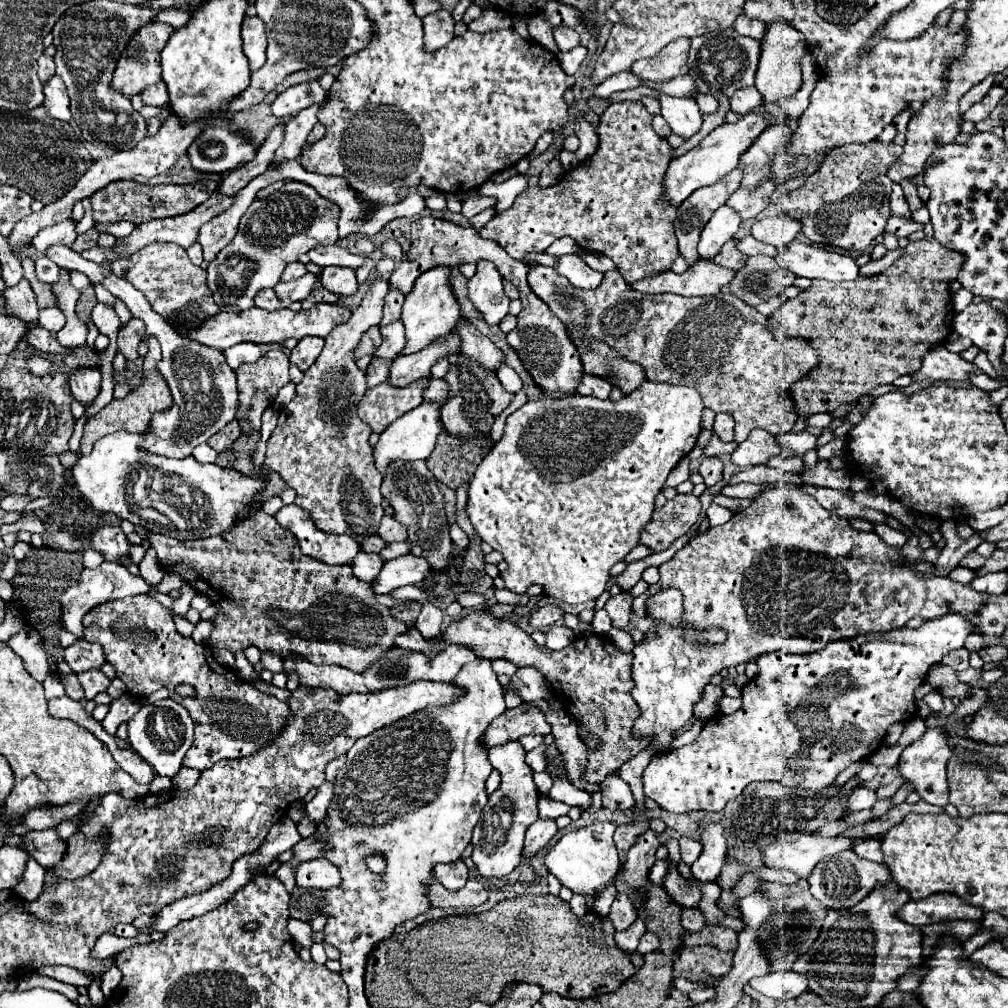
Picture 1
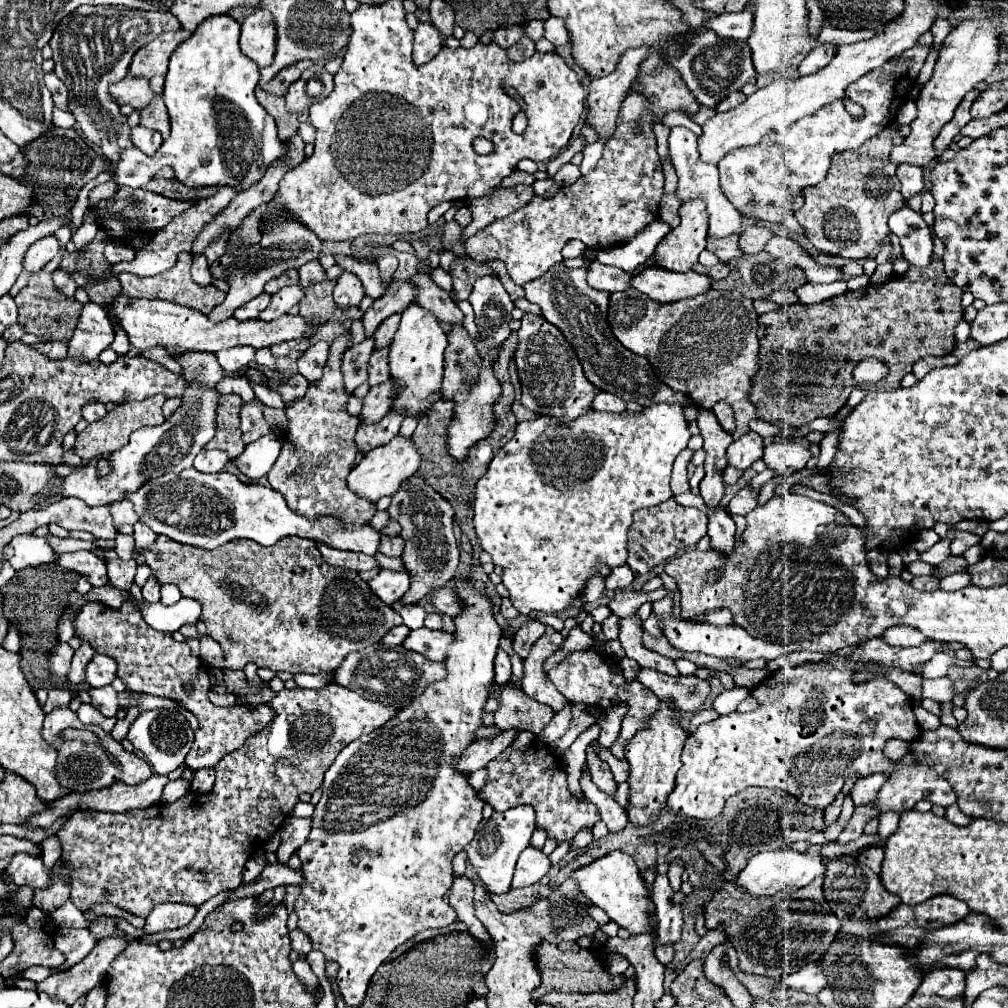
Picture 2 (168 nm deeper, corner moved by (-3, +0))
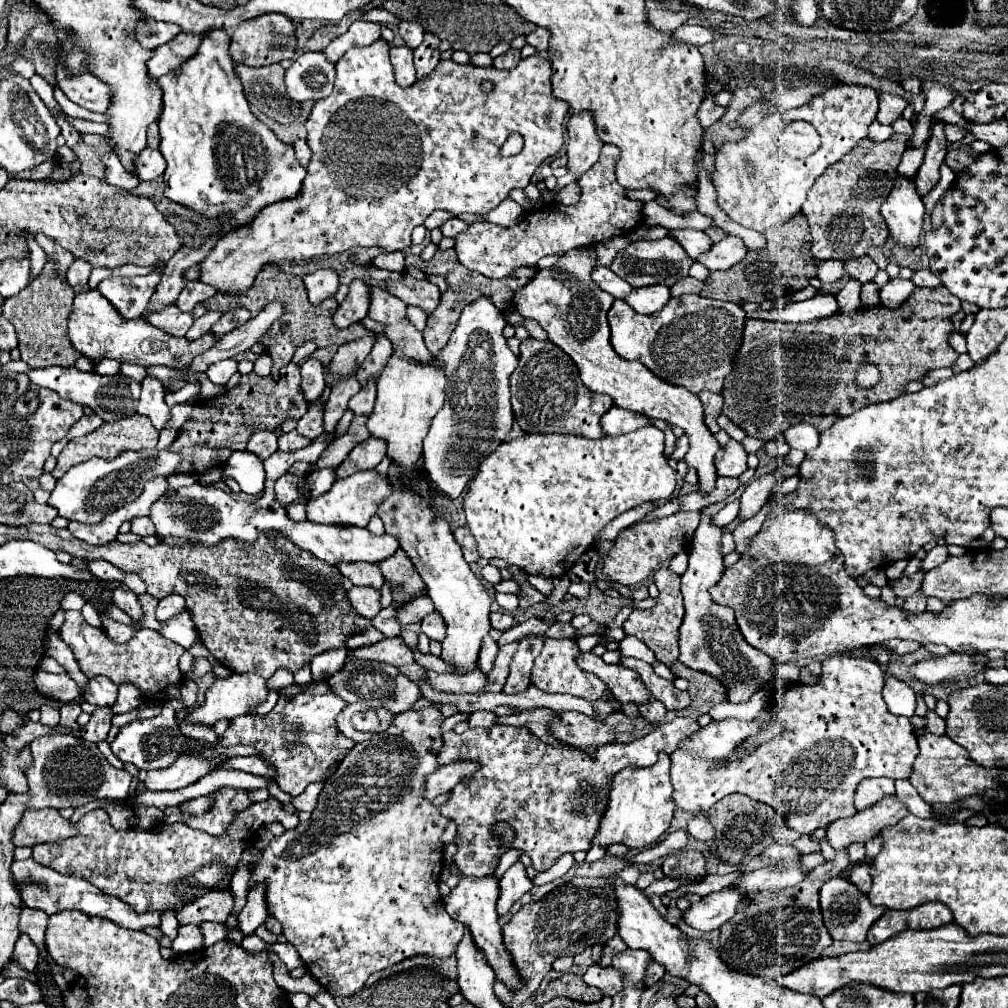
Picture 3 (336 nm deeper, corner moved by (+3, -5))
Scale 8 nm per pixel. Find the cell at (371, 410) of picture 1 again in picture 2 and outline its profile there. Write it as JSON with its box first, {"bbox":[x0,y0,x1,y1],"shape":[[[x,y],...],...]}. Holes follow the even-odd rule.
{"bbox":[356,410,404,452],"shape":[[[390,410],[378,424],[362,424],[356,432],[356,444],[360,452],[368,452],[376,446],[382,446],[386,442],[390,442],[392,436],[398,434],[400,424],[404,420],[402,412]]]}

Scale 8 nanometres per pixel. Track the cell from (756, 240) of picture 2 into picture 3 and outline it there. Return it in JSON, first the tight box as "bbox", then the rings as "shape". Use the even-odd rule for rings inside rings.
{"bbox":[696,237,746,271],"shape":[[[724,237],[722,241],[714,243],[706,253],[702,253],[696,261],[702,263],[708,271],[726,271],[746,255],[746,245],[740,237]]]}

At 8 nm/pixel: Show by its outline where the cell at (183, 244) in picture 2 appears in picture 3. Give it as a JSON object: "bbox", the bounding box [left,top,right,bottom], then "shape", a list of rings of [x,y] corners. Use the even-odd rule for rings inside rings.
{"bbox":[98,263,164,319],"shape":[[[158,263],[150,275],[144,277],[112,277],[98,285],[98,291],[114,305],[114,309],[126,319],[136,319],[144,313],[150,295],[154,293],[164,271],[164,263]]]}

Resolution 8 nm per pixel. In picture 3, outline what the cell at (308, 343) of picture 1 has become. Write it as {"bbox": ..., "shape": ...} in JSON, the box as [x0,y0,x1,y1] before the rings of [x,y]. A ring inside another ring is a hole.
{"bbox":[302,357,326,403],"shape":[[[310,357],[302,365],[302,393],[304,393],[304,399],[308,403],[312,403],[312,401],[316,401],[316,397],[322,395],[324,389],[326,389],[326,385],[324,385],[324,367],[322,367],[320,361]]]}

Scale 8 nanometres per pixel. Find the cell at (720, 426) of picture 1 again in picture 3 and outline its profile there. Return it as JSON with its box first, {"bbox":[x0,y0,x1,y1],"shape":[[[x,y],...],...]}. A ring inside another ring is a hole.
{"bbox":[698,391,722,433],"shape":[[[702,391],[698,393],[698,399],[702,401],[702,407],[704,407],[704,423],[712,433],[718,433],[720,427],[716,423],[716,417],[722,413],[722,395],[712,391]]]}

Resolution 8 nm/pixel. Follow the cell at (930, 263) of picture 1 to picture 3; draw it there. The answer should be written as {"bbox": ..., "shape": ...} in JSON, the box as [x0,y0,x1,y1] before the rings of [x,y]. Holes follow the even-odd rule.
{"bbox":[722,289,960,441],"shape":[[[920,289],[908,297],[908,301],[898,309],[888,309],[884,305],[860,309],[852,315],[834,313],[832,317],[816,319],[810,323],[782,323],[782,321],[762,321],[748,319],[744,325],[742,345],[732,361],[732,371],[724,379],[722,413],[732,419],[734,425],[744,429],[746,435],[760,441],[770,441],[782,431],[798,423],[810,423],[818,433],[828,429],[836,419],[852,415],[870,403],[892,401],[906,393],[910,381],[920,381],[928,371],[940,367],[952,367],[958,353],[950,347],[948,339],[952,335],[950,317],[960,311],[960,299],[950,295],[948,289]],[[874,363],[880,369],[880,381],[868,389],[870,397],[858,399],[862,387],[856,385],[856,371],[860,365]]]}

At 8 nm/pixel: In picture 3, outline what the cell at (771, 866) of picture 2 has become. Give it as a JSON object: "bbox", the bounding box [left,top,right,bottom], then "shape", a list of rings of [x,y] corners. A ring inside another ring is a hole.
{"bbox":[682,887,744,931],"shape":[[[726,887],[718,893],[710,893],[708,897],[702,897],[698,903],[692,903],[682,913],[682,921],[700,931],[718,929],[732,919],[732,915],[736,913],[736,905],[742,899],[744,899],[742,893],[738,893],[732,887]]]}

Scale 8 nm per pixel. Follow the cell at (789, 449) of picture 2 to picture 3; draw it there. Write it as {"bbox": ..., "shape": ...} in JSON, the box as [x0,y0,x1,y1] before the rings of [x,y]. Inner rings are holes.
{"bbox":[738,471,778,521],"shape":[[[772,471],[766,473],[764,477],[754,479],[752,483],[748,483],[746,491],[744,491],[742,497],[740,497],[738,519],[740,519],[740,521],[746,521],[746,519],[754,517],[754,515],[762,509],[762,505],[770,499],[772,489],[774,489],[776,485],[778,485],[778,479],[776,479],[776,475],[774,475]]]}

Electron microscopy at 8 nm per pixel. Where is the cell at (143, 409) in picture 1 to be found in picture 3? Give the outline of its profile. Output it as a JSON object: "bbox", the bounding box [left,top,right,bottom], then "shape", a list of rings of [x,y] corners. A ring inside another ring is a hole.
{"bbox":[52,415,158,479],"shape":[[[132,415],[132,417],[118,419],[114,423],[104,423],[100,429],[96,429],[96,431],[84,435],[84,437],[78,437],[76,441],[70,441],[62,449],[62,453],[58,457],[58,465],[52,471],[52,477],[54,479],[60,479],[72,465],[82,463],[82,461],[88,461],[92,457],[102,457],[106,461],[112,461],[114,457],[118,457],[124,451],[146,451],[146,449],[154,449],[156,443],[158,443],[158,431],[154,429],[154,425],[150,423],[148,417]]]}

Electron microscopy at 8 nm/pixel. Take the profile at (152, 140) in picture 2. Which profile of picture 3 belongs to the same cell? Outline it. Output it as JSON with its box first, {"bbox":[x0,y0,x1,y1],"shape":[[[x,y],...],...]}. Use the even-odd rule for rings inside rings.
{"bbox":[136,149,166,181],"shape":[[[144,149],[138,157],[136,157],[136,173],[142,181],[150,181],[156,179],[164,173],[166,169],[166,161],[162,157],[162,153],[158,149]]]}

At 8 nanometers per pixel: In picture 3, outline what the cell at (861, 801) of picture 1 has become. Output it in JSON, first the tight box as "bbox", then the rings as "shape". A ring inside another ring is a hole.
{"bbox":[854,777,894,811],"shape":[[[888,777],[866,778],[858,785],[854,805],[856,805],[858,811],[862,811],[862,809],[868,809],[868,807],[876,805],[876,803],[882,801],[884,797],[894,794],[894,779]]]}

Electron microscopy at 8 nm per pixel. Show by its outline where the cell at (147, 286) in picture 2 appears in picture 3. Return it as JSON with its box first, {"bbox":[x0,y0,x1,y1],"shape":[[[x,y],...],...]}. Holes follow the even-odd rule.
{"bbox":[148,305,194,337],"shape":[[[170,305],[166,307],[164,311],[160,313],[152,313],[148,317],[148,323],[152,323],[154,327],[162,329],[164,333],[168,335],[174,335],[174,337],[184,337],[184,333],[190,329],[190,325],[194,323],[194,317],[192,313],[180,313],[176,305]]]}

